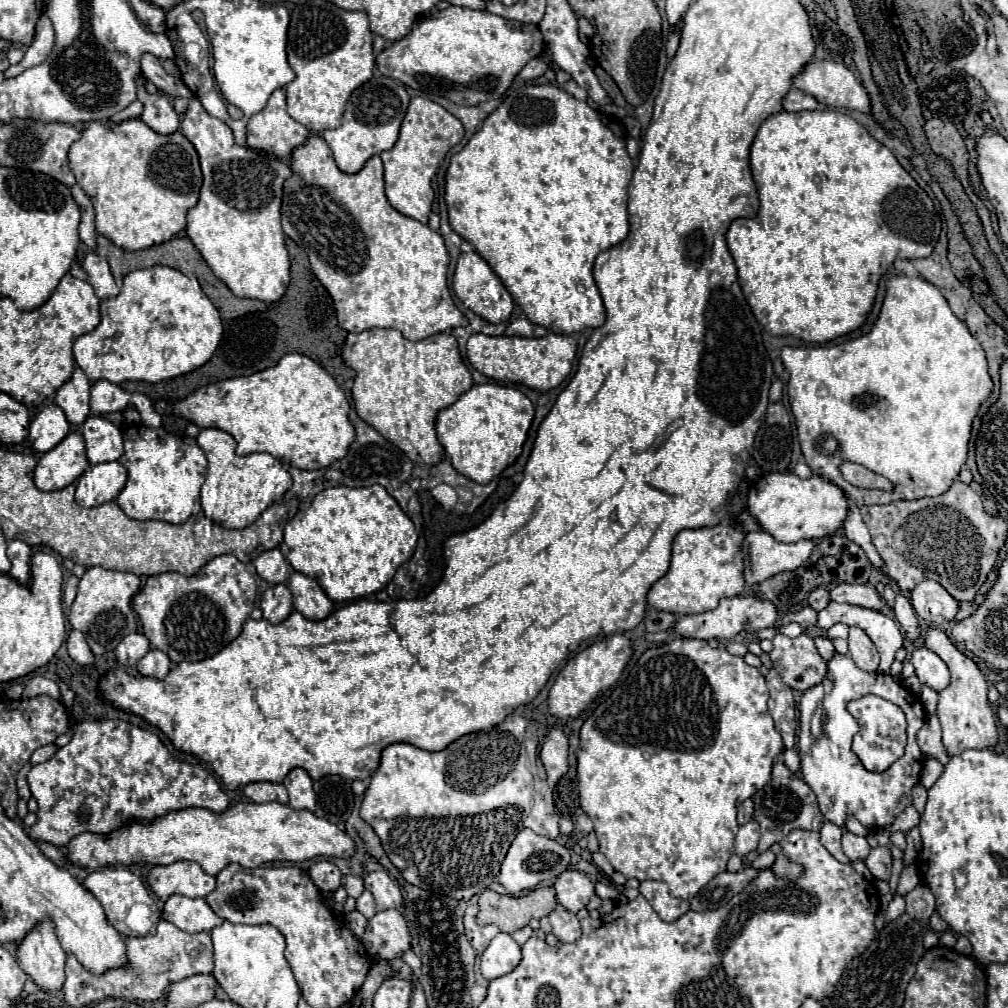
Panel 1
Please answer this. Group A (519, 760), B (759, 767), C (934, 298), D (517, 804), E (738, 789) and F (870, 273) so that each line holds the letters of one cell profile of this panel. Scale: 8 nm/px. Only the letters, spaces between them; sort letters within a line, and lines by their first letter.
A D
B E
C
F

